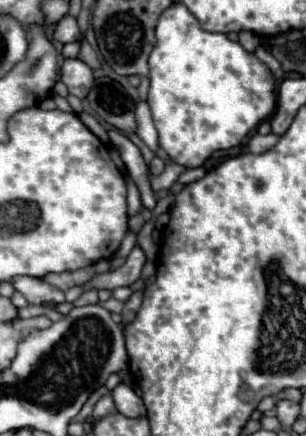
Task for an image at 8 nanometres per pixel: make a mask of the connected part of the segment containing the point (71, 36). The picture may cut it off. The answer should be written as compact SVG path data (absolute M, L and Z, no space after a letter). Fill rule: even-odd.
M65 16L57 22L55 26L55 32L53 32L53 38L67 44L67 42L77 42L81 40L81 30L79 30L79 24L77 24L77 18L73 16Z

